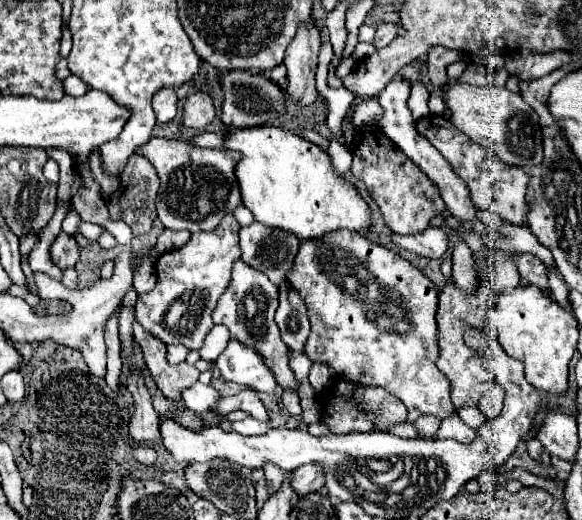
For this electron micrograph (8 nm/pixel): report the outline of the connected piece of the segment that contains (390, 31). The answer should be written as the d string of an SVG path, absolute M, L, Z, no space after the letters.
M380 24L380 26L376 28L376 36L374 36L372 46L374 46L376 50L380 50L380 48L388 46L394 38L396 38L396 26L394 26L394 24Z

